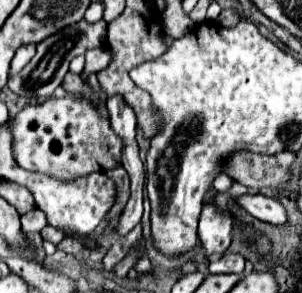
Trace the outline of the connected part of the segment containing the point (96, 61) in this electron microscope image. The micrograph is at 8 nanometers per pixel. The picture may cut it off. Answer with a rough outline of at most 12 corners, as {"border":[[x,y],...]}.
{"border":[[104,46],[88,50],[82,76],[104,70],[112,54]]}

